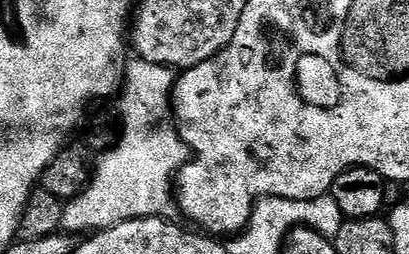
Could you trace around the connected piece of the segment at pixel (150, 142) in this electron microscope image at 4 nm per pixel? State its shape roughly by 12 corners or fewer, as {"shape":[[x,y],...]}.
{"shape":[[125,66],[121,137],[61,228],[92,235],[168,214],[191,159],[174,70]]}

